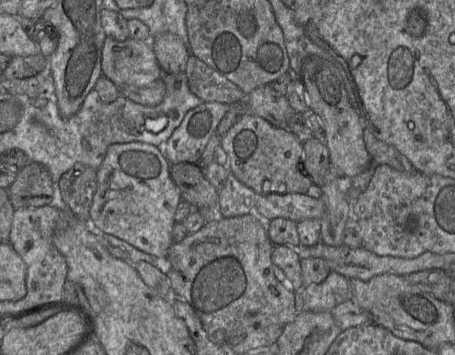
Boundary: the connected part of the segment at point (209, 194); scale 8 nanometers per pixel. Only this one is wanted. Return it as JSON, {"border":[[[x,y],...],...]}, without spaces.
{"border":[[[172,164],[170,175],[179,188],[182,199],[189,202],[193,209],[216,209],[217,212],[219,190],[206,179],[199,164]]]}

